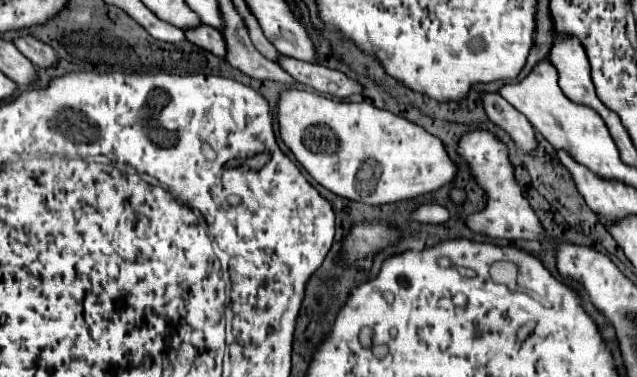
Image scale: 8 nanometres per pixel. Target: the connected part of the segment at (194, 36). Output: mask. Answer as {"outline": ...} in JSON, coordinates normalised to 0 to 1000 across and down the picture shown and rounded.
{"outline":[[[314,61],[308,77],[292,77],[289,88],[292,88],[292,103],[301,109],[305,119],[311,119],[311,125],[317,125],[317,130],[327,130],[330,141],[336,141],[336,146],[342,146],[342,151],[352,151],[352,146],[355,146],[352,98],[345,93],[342,77]]]}

